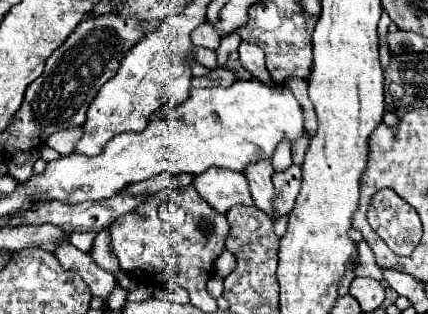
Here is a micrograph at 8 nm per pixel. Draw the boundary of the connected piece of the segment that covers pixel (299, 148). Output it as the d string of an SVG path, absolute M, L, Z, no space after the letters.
M303 133L303 137L299 137L299 141L293 141L293 163L295 165L303 163L307 145L309 145L309 135L307 133Z

